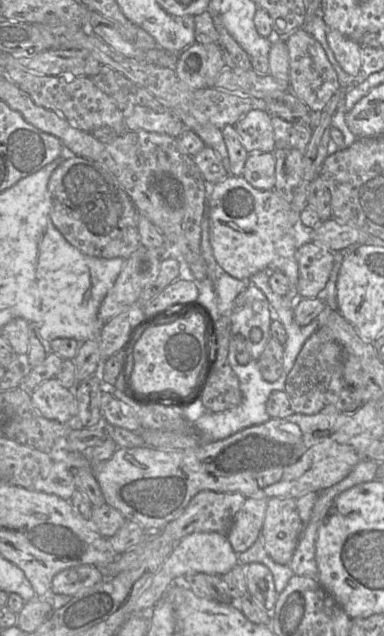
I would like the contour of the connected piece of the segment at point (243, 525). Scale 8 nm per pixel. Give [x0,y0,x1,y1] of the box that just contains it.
[226,498,268,554]

